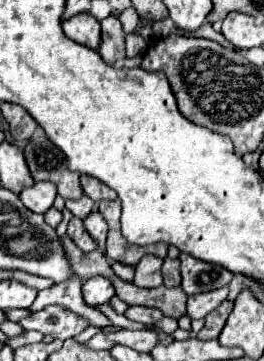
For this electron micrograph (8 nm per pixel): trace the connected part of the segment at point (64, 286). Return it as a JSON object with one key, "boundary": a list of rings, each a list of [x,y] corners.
{"boundary":[[[69,276],[67,280],[59,282],[57,286],[45,290],[45,292],[39,292],[35,302],[29,306],[29,312],[37,312],[41,308],[45,308],[47,304],[61,304],[65,308],[69,308],[71,312],[77,312],[81,314],[83,318],[89,318],[89,322],[93,326],[111,326],[109,318],[105,314],[101,314],[99,310],[95,308],[89,308],[83,298],[81,298],[81,286],[83,286],[83,280],[79,276]]]}

